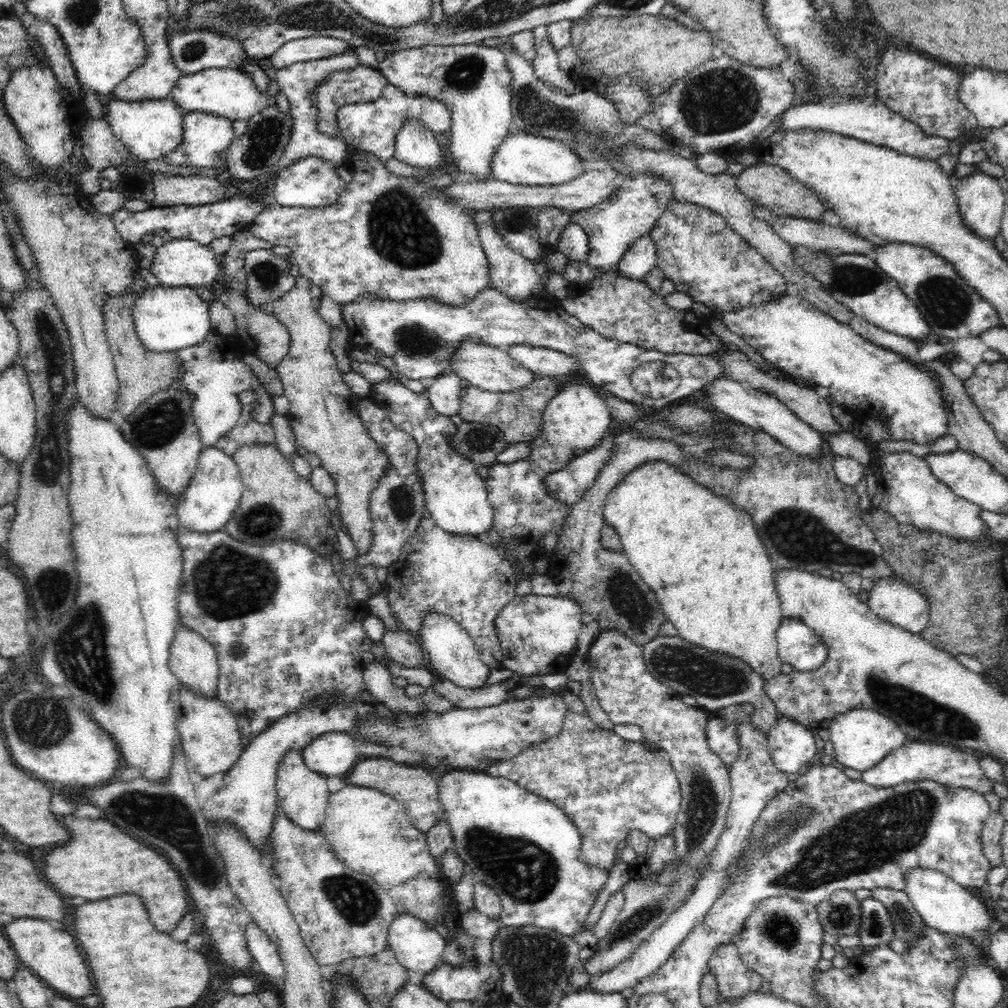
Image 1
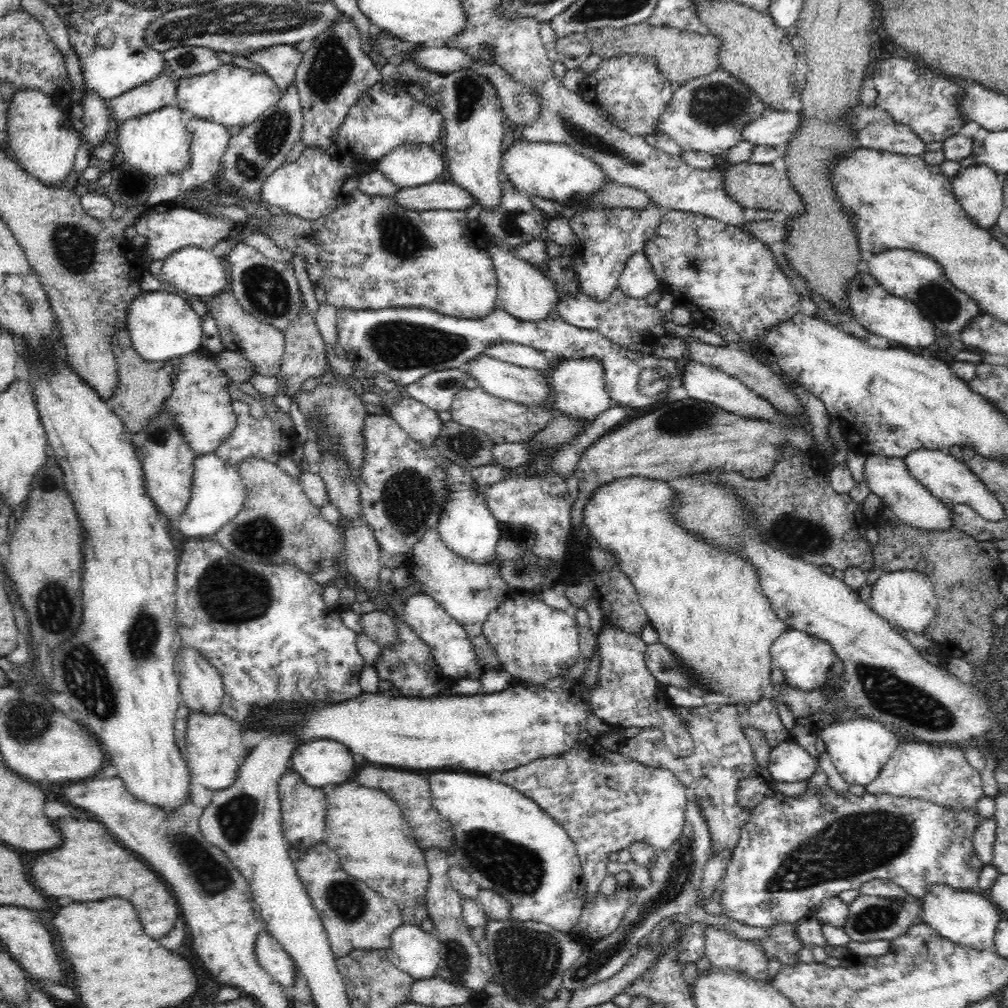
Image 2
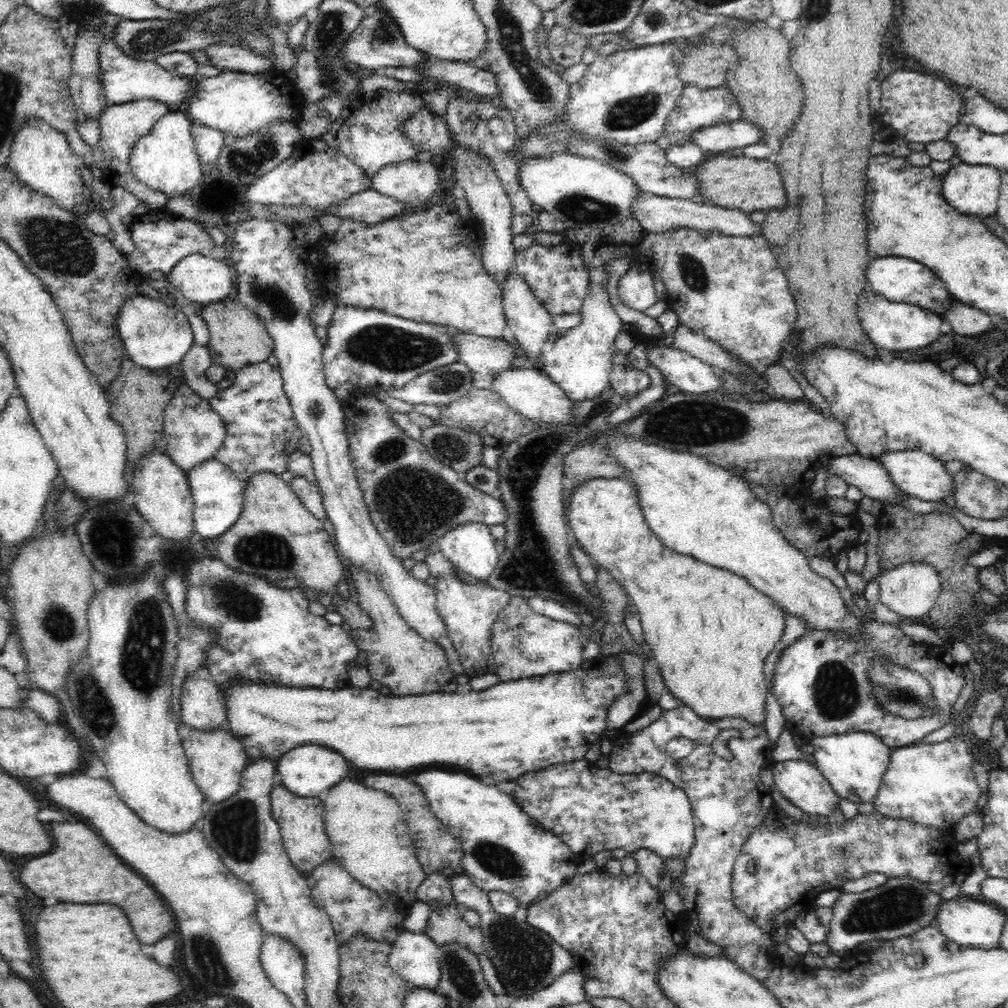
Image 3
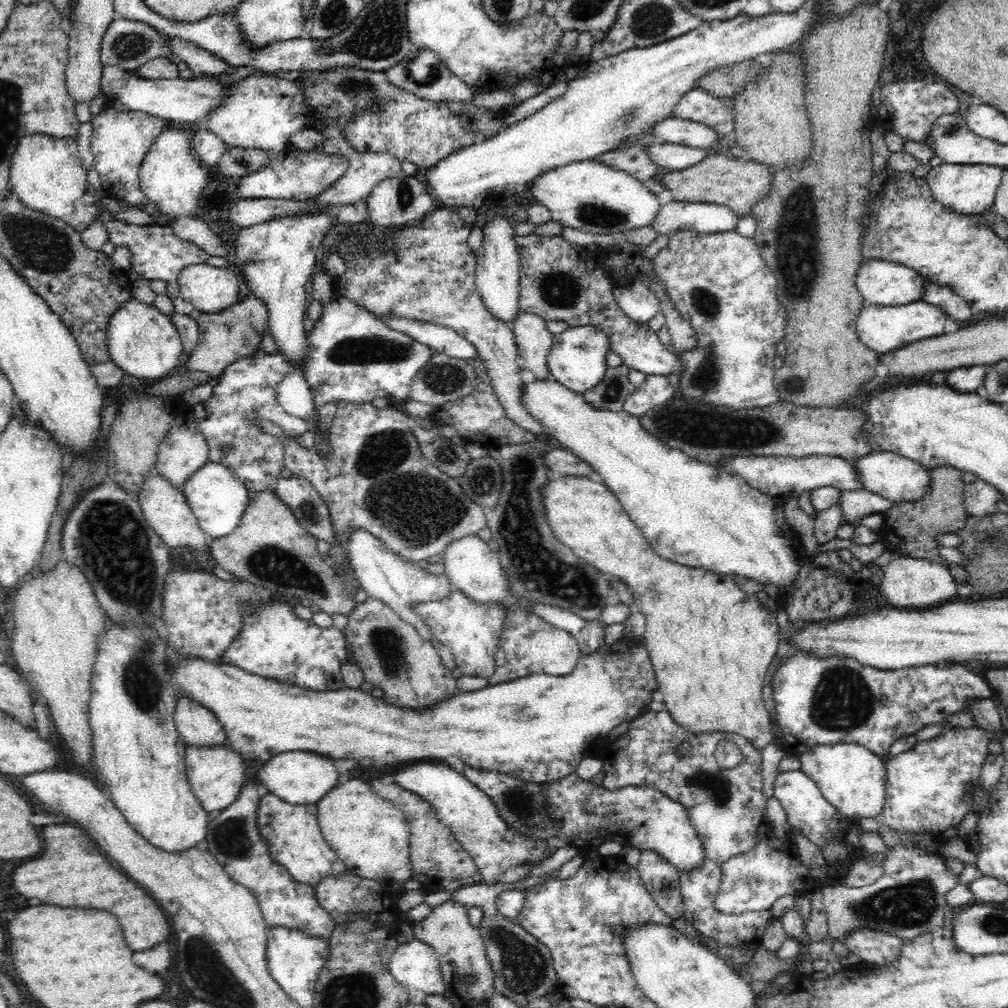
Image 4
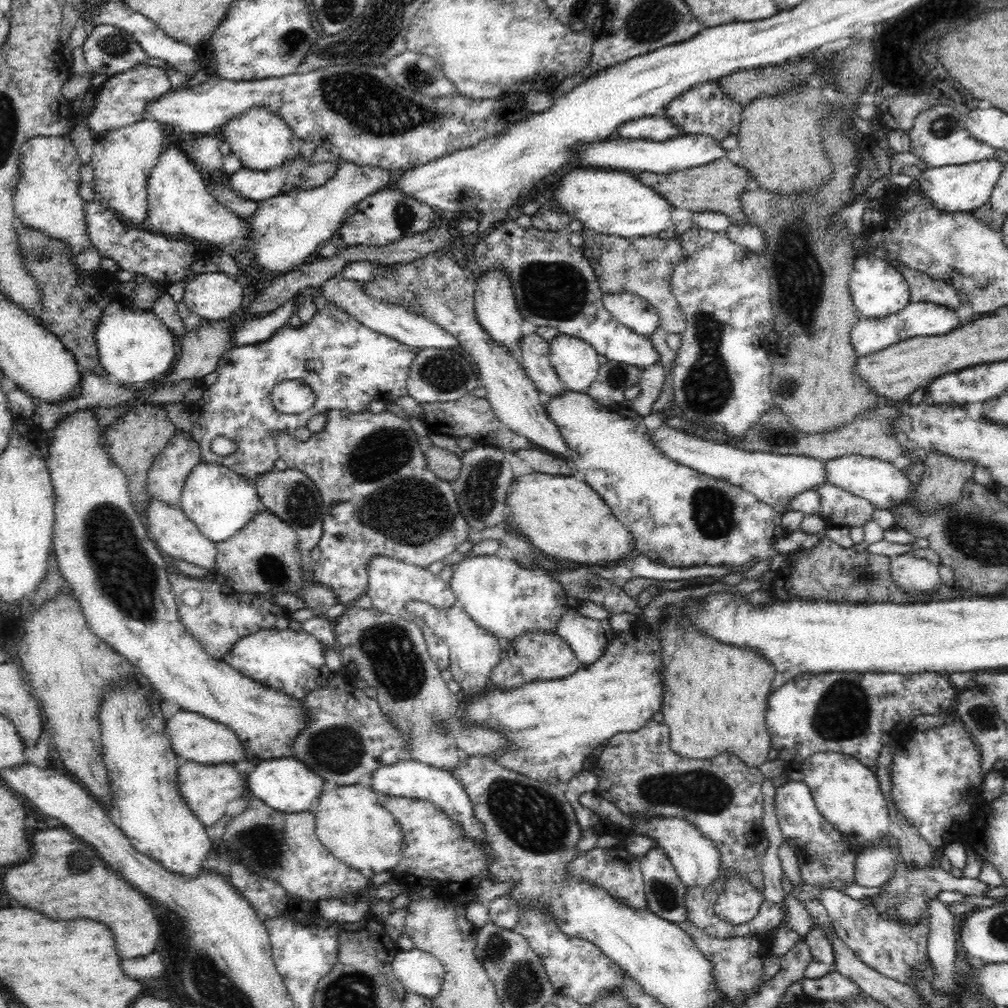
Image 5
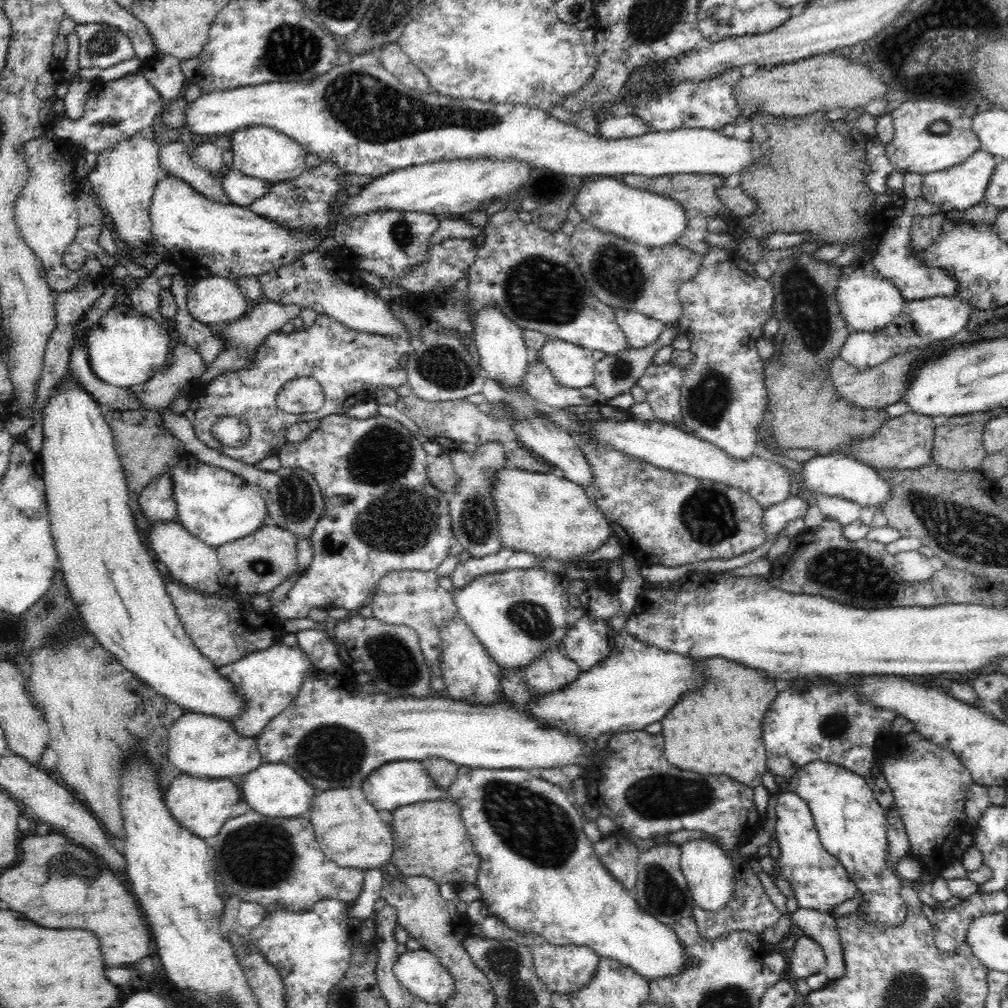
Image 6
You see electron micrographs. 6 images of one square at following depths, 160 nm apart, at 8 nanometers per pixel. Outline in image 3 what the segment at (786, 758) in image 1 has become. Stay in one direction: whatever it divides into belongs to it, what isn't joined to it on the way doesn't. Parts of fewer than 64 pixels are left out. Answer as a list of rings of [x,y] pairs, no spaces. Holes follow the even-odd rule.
[[[802,759],[773,762],[772,769],[775,785],[780,790],[781,795],[796,808],[806,812],[806,816],[810,816],[811,822],[824,824],[841,799],[830,787],[824,775],[817,768],[814,768],[812,763]]]

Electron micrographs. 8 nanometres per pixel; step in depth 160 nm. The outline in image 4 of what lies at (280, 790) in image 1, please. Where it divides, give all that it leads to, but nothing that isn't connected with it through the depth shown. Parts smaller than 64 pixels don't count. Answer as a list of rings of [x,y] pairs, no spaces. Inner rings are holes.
[[[267,793],[260,799],[256,811],[256,824],[261,838],[267,842],[272,860],[281,864],[296,882],[314,887],[326,876],[347,872],[344,862],[332,852],[319,829],[316,804],[288,804]]]

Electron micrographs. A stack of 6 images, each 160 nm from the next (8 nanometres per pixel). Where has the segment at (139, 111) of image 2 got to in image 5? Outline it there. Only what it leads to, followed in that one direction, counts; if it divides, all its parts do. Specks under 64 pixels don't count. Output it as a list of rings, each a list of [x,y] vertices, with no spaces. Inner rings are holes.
[[[140,120],[130,126],[122,126],[96,136],[91,162],[93,179],[91,188],[105,207],[111,208],[127,226],[140,227],[148,212],[148,176],[162,154],[162,123],[156,120]]]

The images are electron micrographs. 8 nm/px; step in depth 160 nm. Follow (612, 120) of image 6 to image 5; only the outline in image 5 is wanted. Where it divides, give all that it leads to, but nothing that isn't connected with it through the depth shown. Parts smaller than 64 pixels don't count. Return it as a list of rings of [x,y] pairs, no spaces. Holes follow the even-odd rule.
[[[665,115],[629,120],[619,124],[616,133],[625,139],[648,139],[649,141],[663,141],[684,134],[681,128],[674,126],[674,123]]]

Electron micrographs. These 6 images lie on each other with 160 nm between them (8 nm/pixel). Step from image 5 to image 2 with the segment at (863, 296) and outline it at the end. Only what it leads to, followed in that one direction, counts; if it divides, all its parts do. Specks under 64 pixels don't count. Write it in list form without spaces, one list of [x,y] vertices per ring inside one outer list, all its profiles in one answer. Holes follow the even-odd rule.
[[[894,248],[874,254],[874,257],[868,260],[868,272],[888,294],[915,302],[918,309],[938,328],[938,332],[960,332],[971,323],[972,318],[980,314],[976,301],[958,290],[946,278],[940,264],[921,252]]]

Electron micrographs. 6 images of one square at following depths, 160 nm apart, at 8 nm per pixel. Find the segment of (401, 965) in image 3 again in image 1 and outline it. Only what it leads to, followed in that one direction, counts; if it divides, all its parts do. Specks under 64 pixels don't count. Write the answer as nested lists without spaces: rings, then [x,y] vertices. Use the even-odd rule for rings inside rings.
[[[398,914],[388,928],[389,948],[408,970],[432,972],[442,962],[446,941],[426,922],[409,914]]]

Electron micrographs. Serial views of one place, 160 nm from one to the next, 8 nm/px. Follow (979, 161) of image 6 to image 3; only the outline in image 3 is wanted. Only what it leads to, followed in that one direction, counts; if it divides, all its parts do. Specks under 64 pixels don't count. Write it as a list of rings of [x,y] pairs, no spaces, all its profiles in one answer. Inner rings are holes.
[[[960,163],[942,176],[942,196],[946,202],[962,214],[984,218],[997,211],[1001,172],[985,165]]]

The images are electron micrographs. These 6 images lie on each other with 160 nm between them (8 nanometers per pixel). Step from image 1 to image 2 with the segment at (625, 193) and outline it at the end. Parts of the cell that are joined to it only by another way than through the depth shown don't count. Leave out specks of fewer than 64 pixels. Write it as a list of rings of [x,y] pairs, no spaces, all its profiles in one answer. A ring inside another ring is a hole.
[[[651,201],[644,210],[595,208],[576,213],[568,219],[575,234],[573,256],[581,291],[596,303],[608,301],[614,288],[617,288],[621,270],[625,267],[628,257],[638,250],[643,250],[646,242],[654,236],[664,211],[665,209]]]

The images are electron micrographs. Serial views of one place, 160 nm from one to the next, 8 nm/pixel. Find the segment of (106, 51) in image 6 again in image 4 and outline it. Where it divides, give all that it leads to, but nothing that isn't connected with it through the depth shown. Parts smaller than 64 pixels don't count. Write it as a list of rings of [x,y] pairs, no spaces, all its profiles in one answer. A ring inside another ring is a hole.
[[[114,17],[100,46],[100,63],[103,68],[120,67],[124,70],[136,70],[156,58],[172,60],[170,54],[170,37],[160,33],[151,25],[140,21],[126,20]]]

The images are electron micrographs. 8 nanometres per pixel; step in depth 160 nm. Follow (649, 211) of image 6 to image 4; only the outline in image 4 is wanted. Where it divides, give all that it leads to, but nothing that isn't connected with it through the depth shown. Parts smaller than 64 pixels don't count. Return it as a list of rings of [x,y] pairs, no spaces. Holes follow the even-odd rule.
[[[584,160],[544,172],[534,180],[531,193],[551,212],[551,220],[594,234],[614,234],[650,226],[661,208],[658,195],[636,177],[596,160]]]

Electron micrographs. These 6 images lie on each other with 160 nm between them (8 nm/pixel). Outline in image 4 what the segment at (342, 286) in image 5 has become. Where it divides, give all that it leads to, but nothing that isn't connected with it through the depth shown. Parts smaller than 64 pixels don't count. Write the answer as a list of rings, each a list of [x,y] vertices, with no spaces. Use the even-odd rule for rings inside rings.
[[[380,315],[379,319],[390,328],[427,344],[434,352],[465,361],[468,358],[478,358],[476,347],[452,328],[394,315]]]

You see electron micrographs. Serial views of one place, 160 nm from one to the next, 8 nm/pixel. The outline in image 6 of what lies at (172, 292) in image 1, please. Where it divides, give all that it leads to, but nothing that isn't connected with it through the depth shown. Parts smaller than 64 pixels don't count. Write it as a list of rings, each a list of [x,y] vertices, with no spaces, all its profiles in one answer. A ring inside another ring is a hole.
[[[116,304],[112,310],[108,309],[106,314],[99,318],[98,322],[86,334],[88,360],[92,372],[102,382],[120,388],[144,384],[157,372],[162,372],[166,368],[166,362],[168,362],[170,355],[170,337],[168,335],[162,329],[161,323],[156,322],[153,318],[142,315],[124,304]]]

